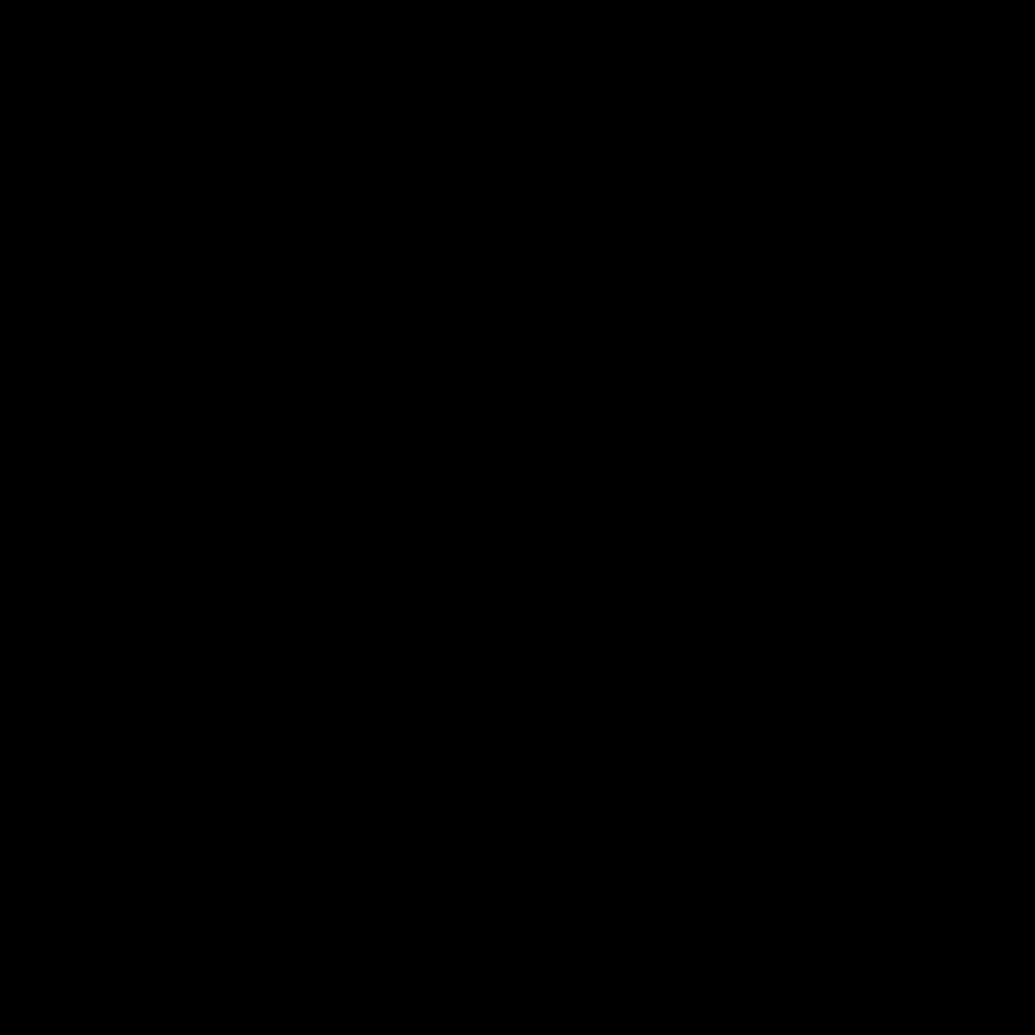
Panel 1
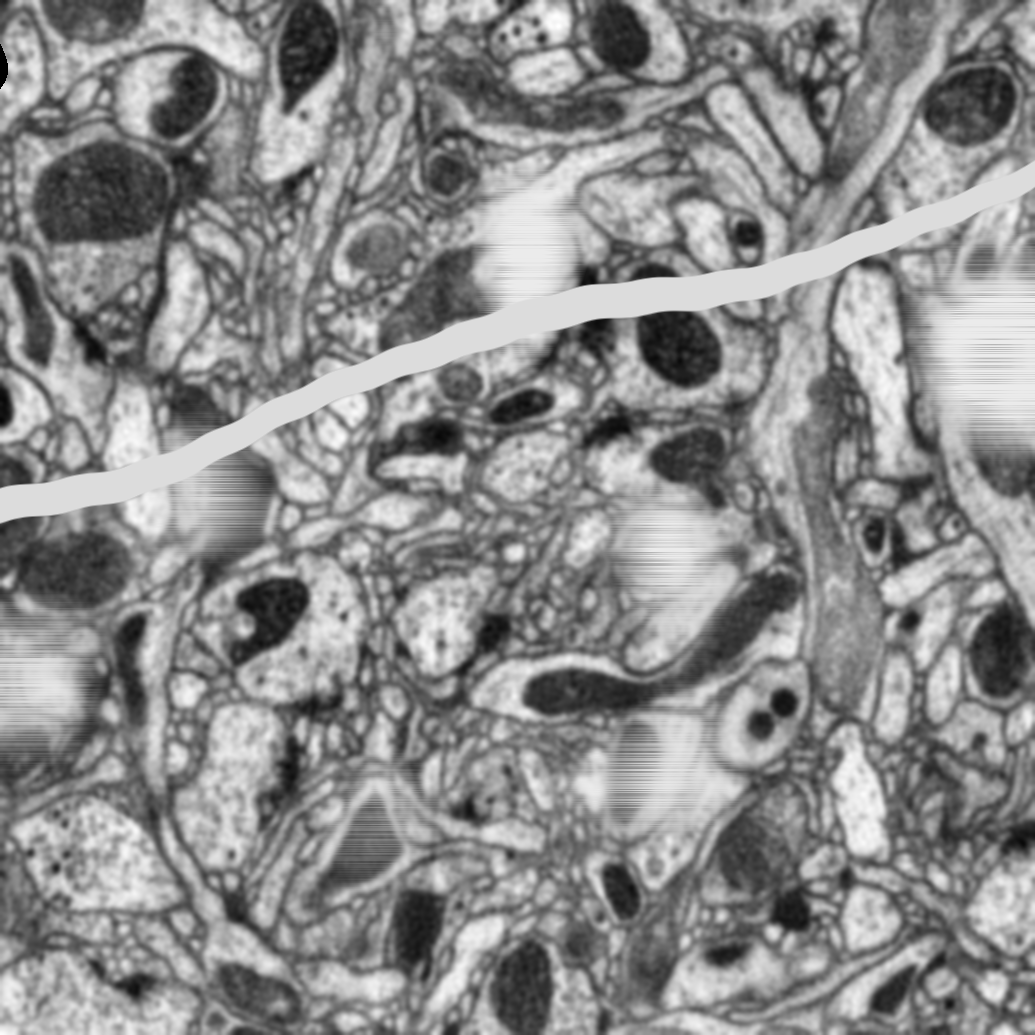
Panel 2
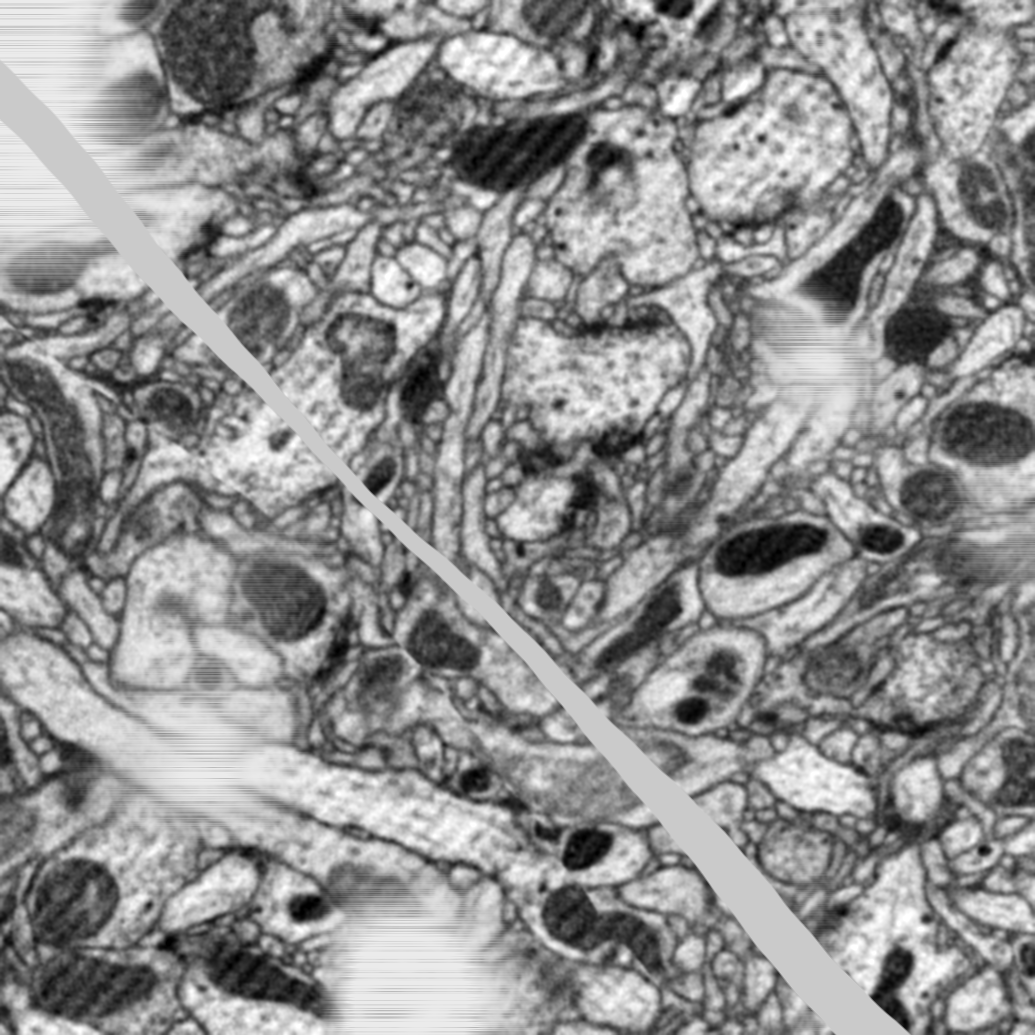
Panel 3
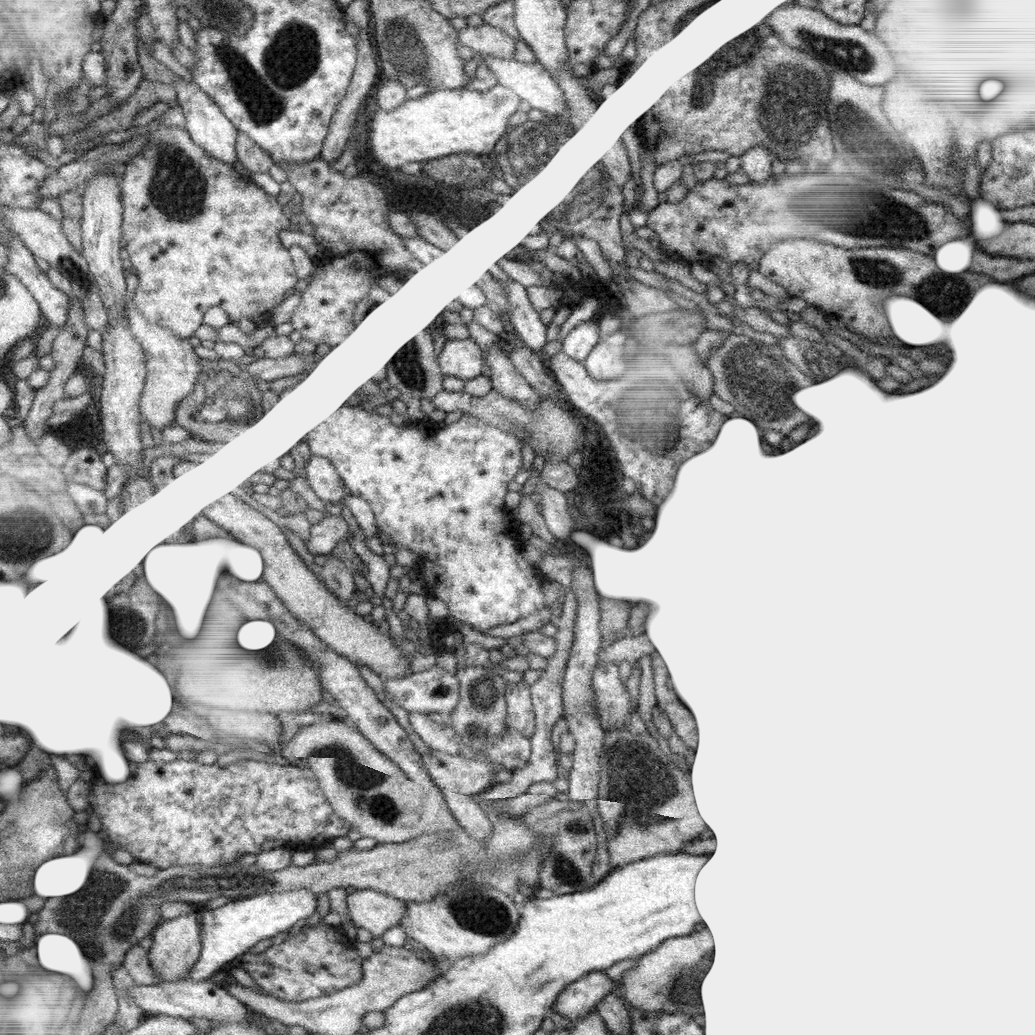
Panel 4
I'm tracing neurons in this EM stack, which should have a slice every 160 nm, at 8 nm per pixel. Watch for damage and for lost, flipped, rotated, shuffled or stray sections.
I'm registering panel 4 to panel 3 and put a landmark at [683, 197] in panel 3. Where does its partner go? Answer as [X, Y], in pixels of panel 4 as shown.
[302, 267]

